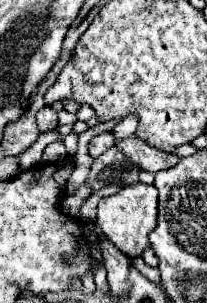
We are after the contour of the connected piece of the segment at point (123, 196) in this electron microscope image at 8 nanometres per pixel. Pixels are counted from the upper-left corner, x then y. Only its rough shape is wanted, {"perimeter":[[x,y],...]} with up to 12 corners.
{"perimeter":[[135,183],[97,209],[103,235],[129,259],[157,227],[155,185]]}

